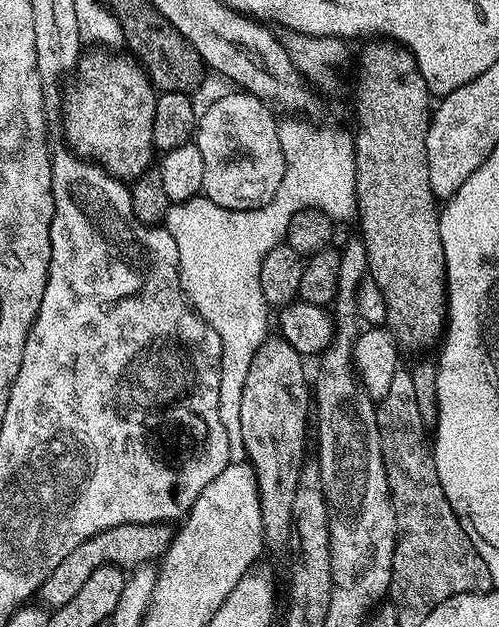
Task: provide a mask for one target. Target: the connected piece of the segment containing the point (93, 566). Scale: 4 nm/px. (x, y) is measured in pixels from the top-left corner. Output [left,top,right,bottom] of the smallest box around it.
[40,524,172,610]

